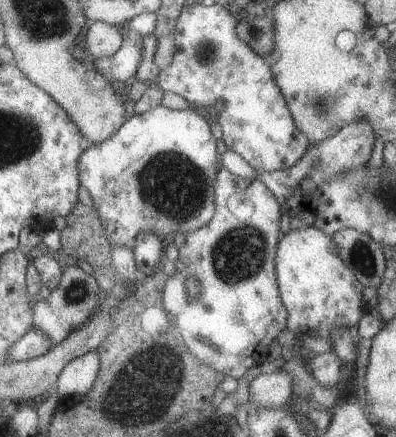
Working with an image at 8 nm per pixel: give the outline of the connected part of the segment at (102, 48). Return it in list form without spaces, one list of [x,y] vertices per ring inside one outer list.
[[[92,22],[84,37],[86,58],[97,60],[111,57],[119,49],[122,35],[117,26],[103,22]]]

